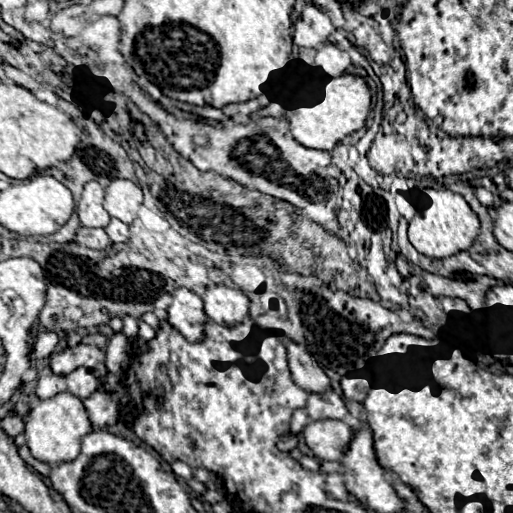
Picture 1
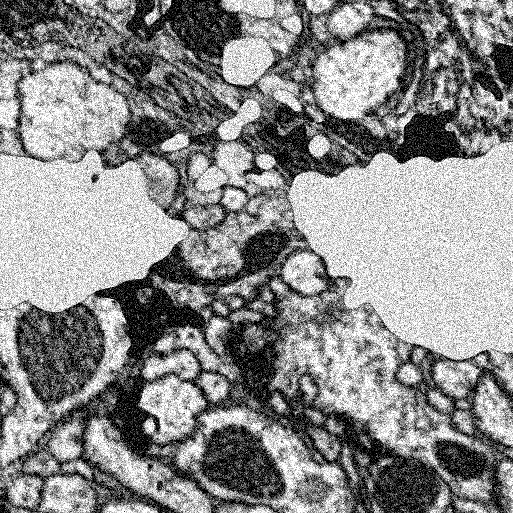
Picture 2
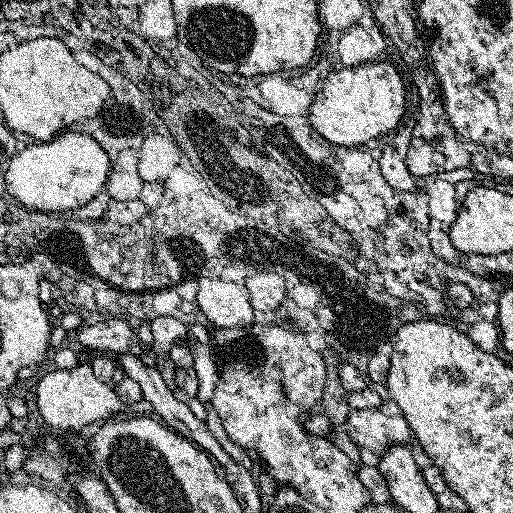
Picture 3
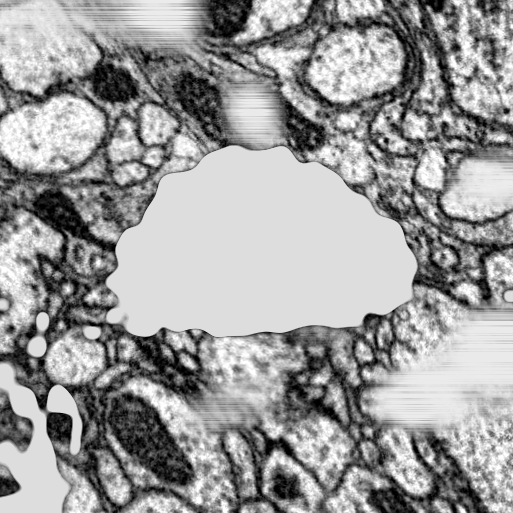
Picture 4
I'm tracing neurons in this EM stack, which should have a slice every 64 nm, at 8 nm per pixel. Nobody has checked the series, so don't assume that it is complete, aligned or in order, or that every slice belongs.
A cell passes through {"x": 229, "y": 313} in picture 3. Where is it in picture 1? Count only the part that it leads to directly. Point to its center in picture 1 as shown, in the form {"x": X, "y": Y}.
{"x": 187, "y": 315}

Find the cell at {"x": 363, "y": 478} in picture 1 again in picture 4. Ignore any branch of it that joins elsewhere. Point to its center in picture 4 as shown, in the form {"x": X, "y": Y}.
{"x": 399, "y": 458}

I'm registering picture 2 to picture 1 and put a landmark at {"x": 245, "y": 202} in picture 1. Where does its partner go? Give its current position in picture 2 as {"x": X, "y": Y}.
{"x": 343, "y": 160}

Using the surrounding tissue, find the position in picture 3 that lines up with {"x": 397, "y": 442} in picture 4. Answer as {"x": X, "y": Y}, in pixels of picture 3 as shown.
{"x": 405, "y": 473}

